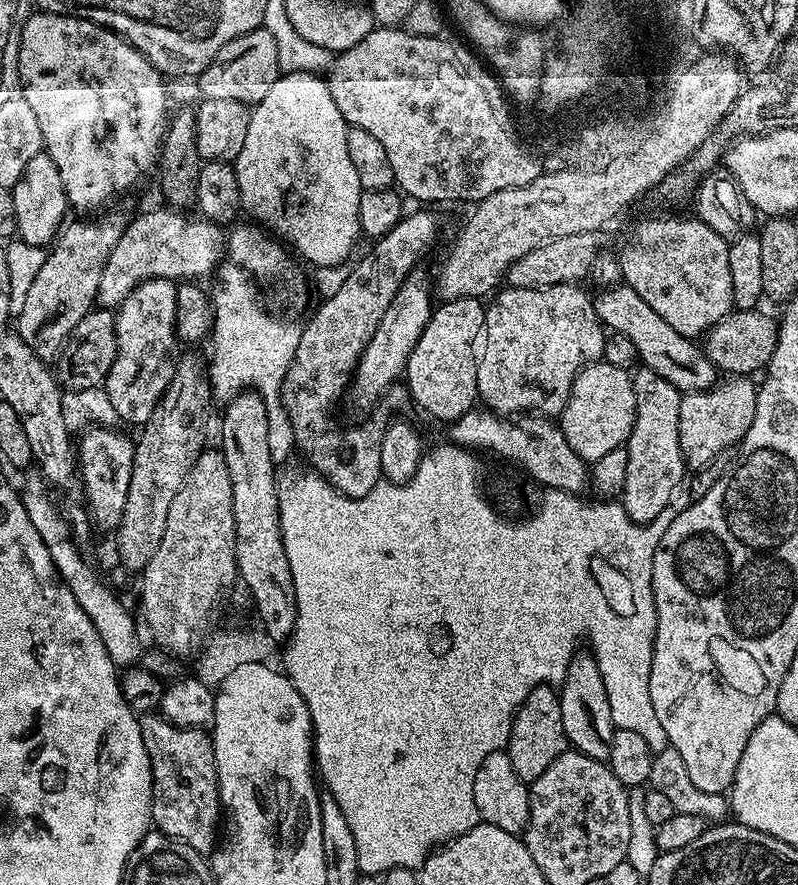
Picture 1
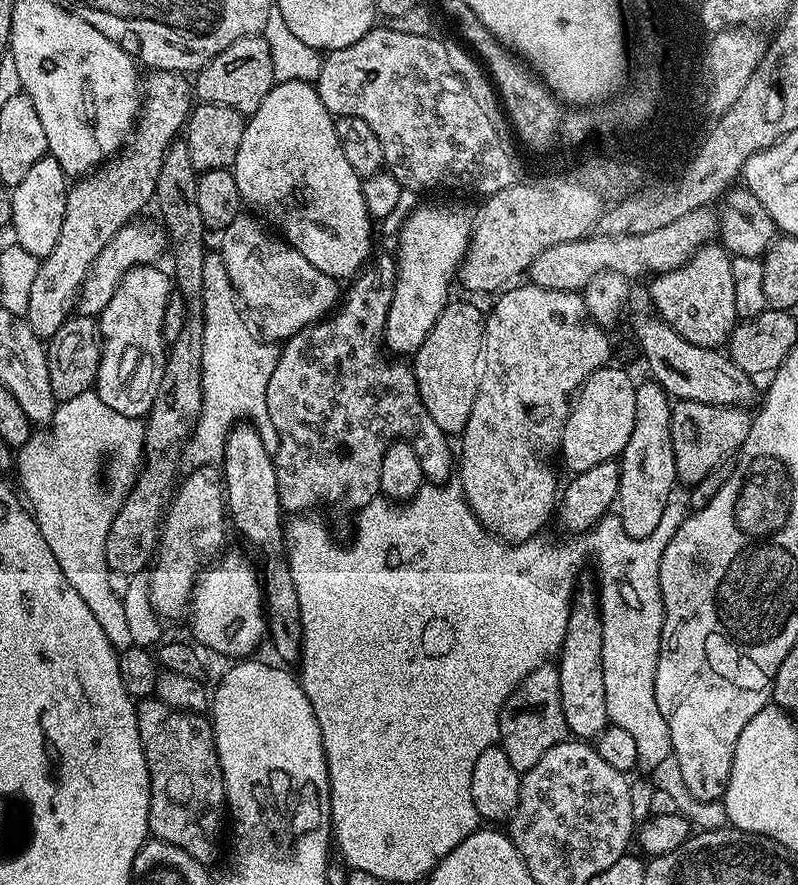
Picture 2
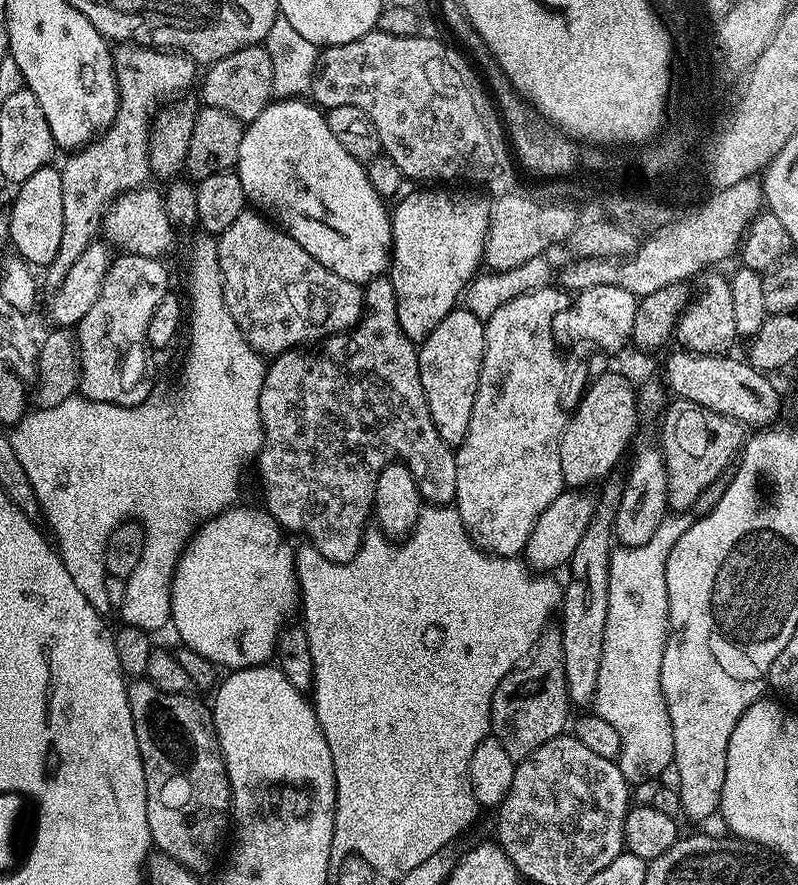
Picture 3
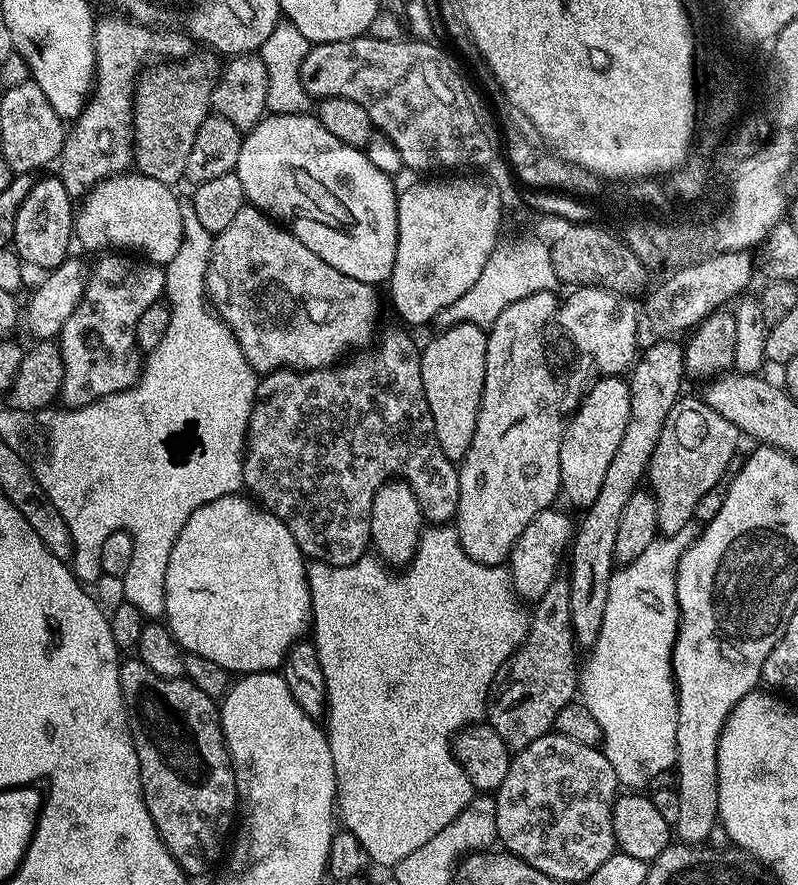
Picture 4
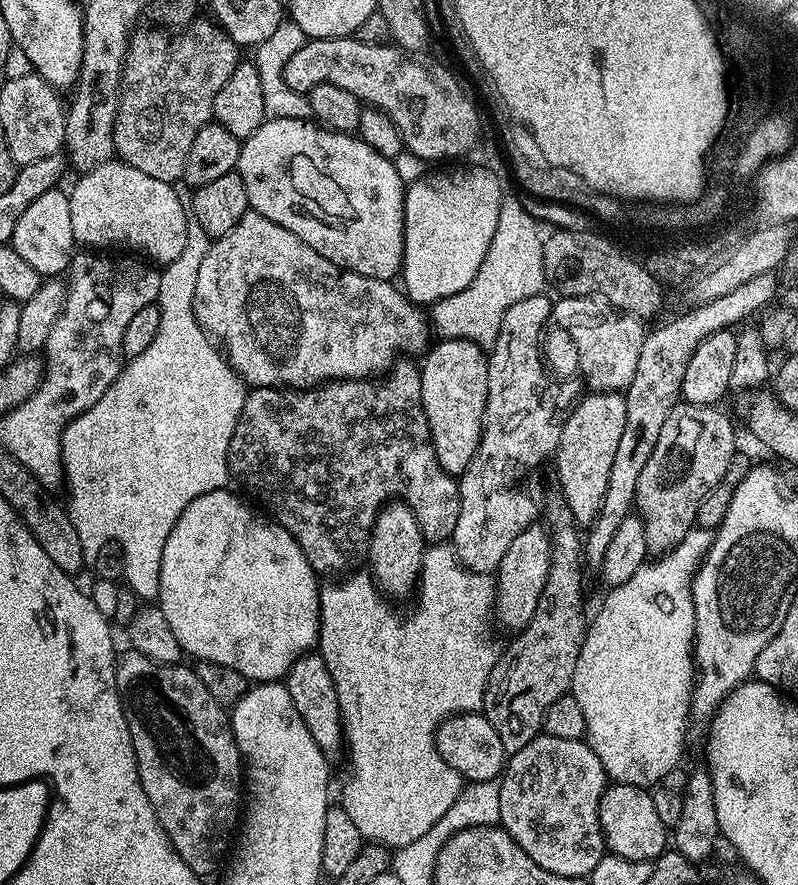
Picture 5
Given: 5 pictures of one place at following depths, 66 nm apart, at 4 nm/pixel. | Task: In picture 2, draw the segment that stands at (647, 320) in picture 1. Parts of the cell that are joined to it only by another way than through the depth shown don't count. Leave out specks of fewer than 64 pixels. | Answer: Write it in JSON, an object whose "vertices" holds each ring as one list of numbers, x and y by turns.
{"vertices":[[655,315,640,316,632,324,639,355,648,363,651,379,668,391,669,397,690,402,706,402,727,408,748,406,756,396,757,381,747,376,723,351,694,346,682,338,665,320]]}

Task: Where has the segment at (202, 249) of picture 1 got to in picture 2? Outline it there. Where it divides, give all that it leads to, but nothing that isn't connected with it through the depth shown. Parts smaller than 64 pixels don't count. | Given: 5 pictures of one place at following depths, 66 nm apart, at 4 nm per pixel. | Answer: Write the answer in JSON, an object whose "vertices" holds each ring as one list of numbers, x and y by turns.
{"vertices":[[133,222,118,230,118,234,114,234,114,238,106,242,102,254,98,254,98,258,90,266,80,287,80,294,76,298,79,315,99,317,106,302,114,298,114,290,118,282,122,282,122,278,130,269,136,268,139,264,156,264,159,261,159,256,164,252,164,244,166,248,165,229,159,223,156,223,157,225,140,223]]}

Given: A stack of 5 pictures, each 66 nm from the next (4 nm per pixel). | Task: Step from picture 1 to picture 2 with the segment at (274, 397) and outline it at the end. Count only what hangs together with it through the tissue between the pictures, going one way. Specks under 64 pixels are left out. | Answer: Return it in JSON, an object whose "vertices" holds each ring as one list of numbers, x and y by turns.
{"vertices":[[216,250,209,251,204,257,204,304,205,334,201,370,204,401,186,446,191,465,205,467,221,463,229,434,248,414,248,418,254,421,254,427,259,430,266,452,274,456,278,450,278,432,267,414,266,387,270,382,270,374,274,374,278,348,275,343,265,342,250,327,220,253]]}

